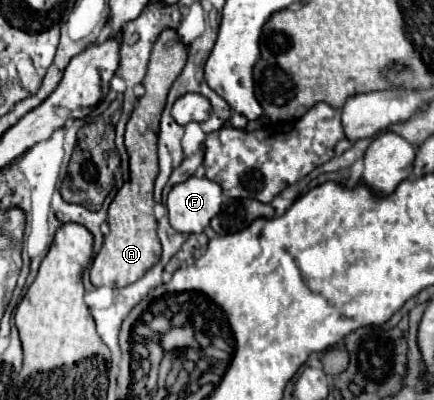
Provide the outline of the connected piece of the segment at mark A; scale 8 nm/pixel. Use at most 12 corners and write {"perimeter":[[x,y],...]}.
{"perimeter":[[164,30],[126,124],[130,180],[108,208],[90,282],[124,288],[162,254],[156,140],[188,50]]}

